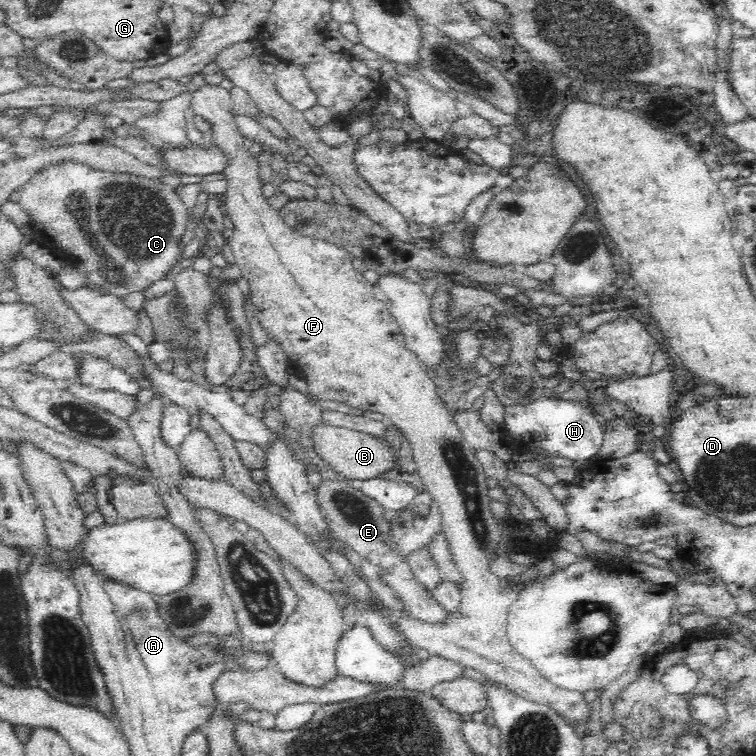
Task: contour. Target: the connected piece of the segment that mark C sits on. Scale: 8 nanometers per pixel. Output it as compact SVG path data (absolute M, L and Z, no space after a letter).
M64 159L34 171L9 199L19 203L20 210L48 234L56 254L60 254L64 262L75 262L76 268L84 266L89 282L100 286L108 295L120 297L144 292L154 282L164 280L184 258L182 236L186 234L190 214L178 190L158 180L136 174L104 172L76 159Z

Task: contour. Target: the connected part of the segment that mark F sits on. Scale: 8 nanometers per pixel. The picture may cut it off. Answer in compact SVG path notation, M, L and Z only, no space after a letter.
M203 84L198 90L195 90L192 93L191 107L194 107L196 115L208 120L212 125L211 134L214 137L213 143L216 147L220 147L226 155L228 155L228 168L224 170L224 178L227 180L227 190L225 194L225 200L223 201L222 207L225 215L230 216L233 220L234 228L233 234L229 238L230 248L232 254L234 255L234 262L240 268L242 277L246 279L246 282L250 285L249 297L254 305L254 318L264 327L266 334L268 334L268 339L278 342L283 348L288 357L288 362L292 362L292 366L298 366L300 368L299 378L304 379L304 382L307 382L308 395L311 398L316 398L318 401L335 401L344 403L354 409L363 409L364 411L377 412L386 418L386 421L397 431L401 430L403 434L406 434L408 442L412 444L412 450L414 450L414 460L418 464L418 474L422 479L423 485L428 489L440 505L441 512L441 523L443 534L448 539L448 544L450 546L450 553L452 554L452 561L458 565L458 570L464 575L464 582L460 584L462 600L460 608L454 612L454 614L449 614L446 617L446 620L440 624L426 624L416 620L410 615L405 615L402 611L391 610L386 606L382 605L382 602L377 598L374 598L374 603L378 601L376 607L380 611L386 611L394 623L398 625L398 629L404 633L404 637L410 640L410 643L414 647L424 648L427 650L430 655L436 655L443 659L452 660L461 664L462 666L468 666L472 670L478 670L482 672L484 676L487 676L491 682L497 683L498 685L504 686L506 690L518 695L520 698L525 698L534 702L539 702L540 704L548 705L550 708L553 708L558 714L566 717L566 720L569 724L585 724L588 720L587 716L590 715L590 706L589 702L586 702L583 696L583 693L578 691L569 691L558 688L556 685L552 684L549 680L546 680L542 673L528 660L524 658L523 655L516 650L510 636L508 635L508 611L509 606L514 602L519 589L517 588L503 588L500 586L499 578L493 576L491 572L487 569L487 562L494 558L494 546L498 546L501 541L501 530L500 524L494 519L492 511L490 511L490 501L491 498L488 495L488 487L486 486L485 479L486 474L484 473L484 468L478 459L476 458L475 450L461 438L462 431L458 426L458 423L454 421L452 414L448 412L448 408L444 406L442 398L438 396L436 392L436 386L432 381L431 377L427 374L420 364L420 361L416 358L416 355L410 350L407 350L404 336L402 335L401 329L397 324L397 321L392 314L388 312L385 304L376 299L374 295L374 285L368 282L363 274L358 274L352 265L353 256L343 248L336 246L335 244L315 239L312 237L302 236L298 234L293 228L290 228L283 220L279 213L274 210L274 208L267 202L267 199L262 195L262 183L259 178L259 165L257 159L250 153L250 150L246 148L246 140L244 136L240 133L240 128L234 121L234 112L232 111L233 103L230 99L230 91L222 88L218 84Z

